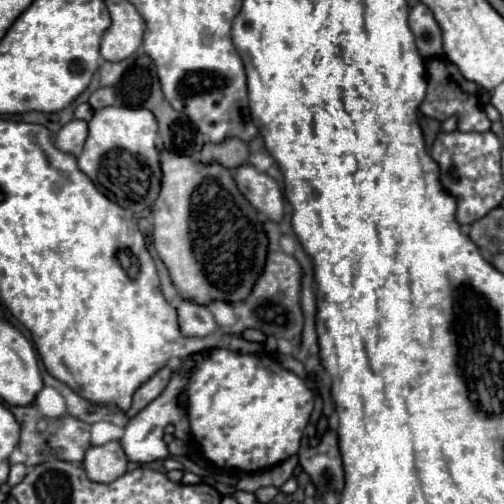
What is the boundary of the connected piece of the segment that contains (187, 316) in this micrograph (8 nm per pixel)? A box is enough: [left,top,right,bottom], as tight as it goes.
[177,299,217,337]

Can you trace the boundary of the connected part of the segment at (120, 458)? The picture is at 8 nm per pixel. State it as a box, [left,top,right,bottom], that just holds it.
[83,441,127,483]

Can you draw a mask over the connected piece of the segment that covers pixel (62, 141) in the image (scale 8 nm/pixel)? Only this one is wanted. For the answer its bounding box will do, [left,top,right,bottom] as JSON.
[55,121,87,157]

